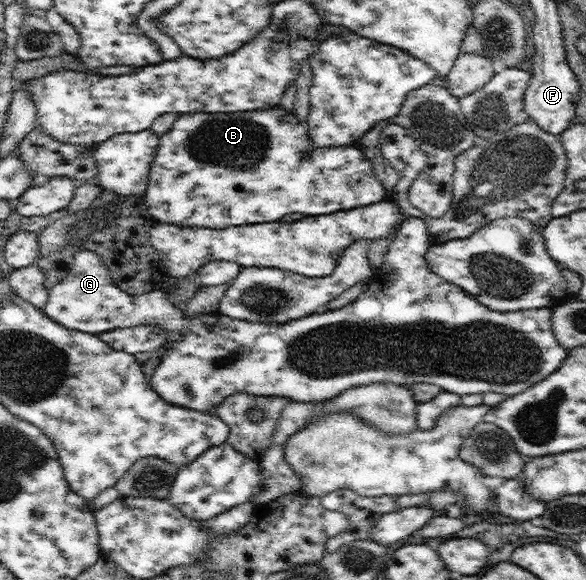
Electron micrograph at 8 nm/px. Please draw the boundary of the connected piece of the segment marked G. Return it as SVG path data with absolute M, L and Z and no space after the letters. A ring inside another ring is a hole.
M405 219L395 228L391 240L382 265L369 279L366 292L340 309L317 311L310 317L282 325L234 319L219 311L187 318L185 311L170 303L159 288L137 296L118 289L102 259L90 251L74 255L70 271L47 291L42 311L68 329L95 336L135 325L157 325L165 329L165 345L149 385L172 405L214 415L218 406L235 393L250 395L256 401L262 397L287 397L295 402L319 404L355 385L381 381L398 385L433 383L442 391L459 396L488 391L514 396L552 375L564 363L567 349L558 343L553 332L552 307L499 312L482 305L482 300L467 295L457 285L444 281L426 263L425 255L432 242L423 219Z

